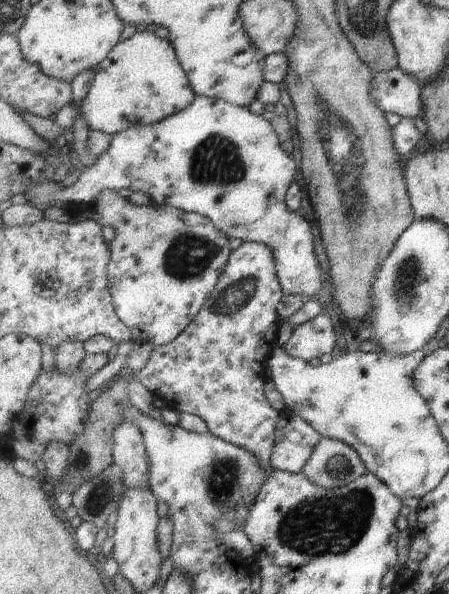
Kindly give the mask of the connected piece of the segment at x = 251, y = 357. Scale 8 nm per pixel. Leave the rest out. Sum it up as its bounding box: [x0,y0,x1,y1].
[134,241,283,476]

